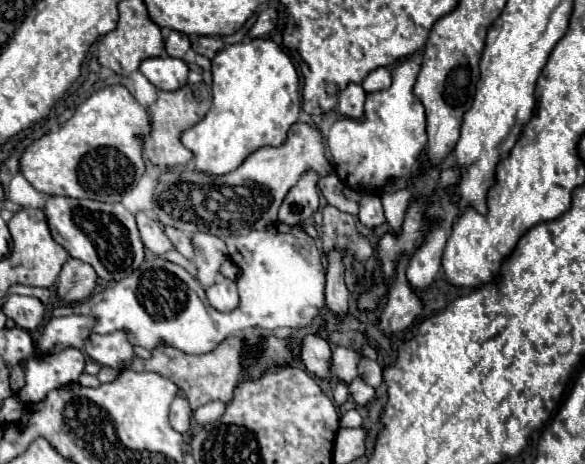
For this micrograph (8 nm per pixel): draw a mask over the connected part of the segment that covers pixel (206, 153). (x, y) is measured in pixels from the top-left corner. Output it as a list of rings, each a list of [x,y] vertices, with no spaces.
[[[271,39],[233,43],[213,59],[213,105],[201,123],[181,135],[181,143],[193,151],[195,169],[225,175],[241,165],[241,159],[265,145],[285,143],[287,131],[301,115],[297,71],[287,53]]]

